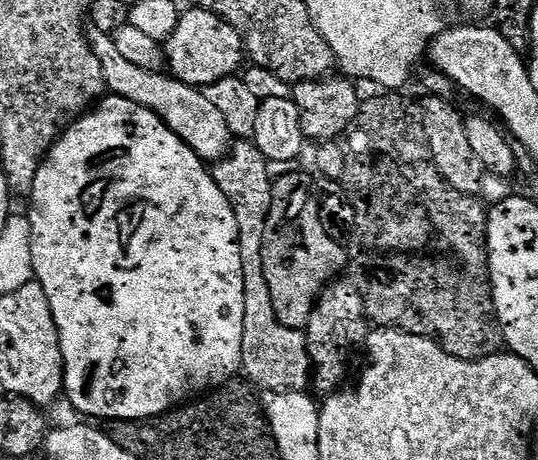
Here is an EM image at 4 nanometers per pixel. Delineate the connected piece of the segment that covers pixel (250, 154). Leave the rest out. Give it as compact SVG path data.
M240 77L221 79L212 85L201 88L204 97L220 109L228 125L231 136L246 139L246 143L235 142L230 154L213 164L212 174L216 185L228 197L232 213L236 213L238 244L242 250L244 269L244 341L242 342L242 365L245 374L250 374L249 382L266 393L306 391L312 383L310 354L306 348L306 336L302 331L280 325L272 309L272 297L262 272L262 246L264 245L264 225L268 221L268 209L272 209L271 164L260 153L254 142L256 113L260 100L248 90L248 85Z

